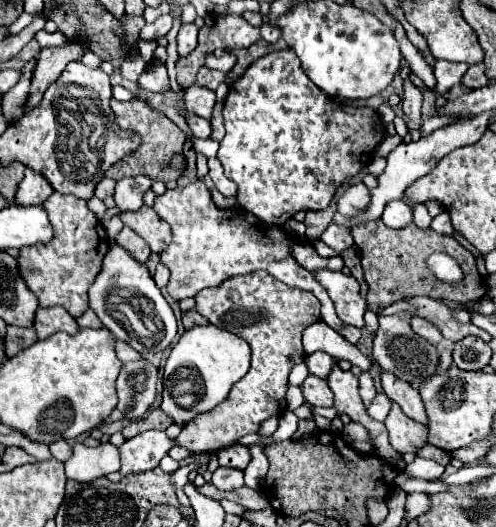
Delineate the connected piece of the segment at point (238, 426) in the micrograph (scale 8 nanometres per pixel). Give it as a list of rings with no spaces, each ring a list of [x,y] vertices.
[[[267,271],[231,277],[213,289],[199,291],[195,301],[195,309],[207,317],[209,323],[239,335],[249,347],[255,347],[255,359],[251,361],[249,373],[233,385],[229,397],[219,403],[219,407],[197,415],[181,429],[179,445],[193,453],[203,453],[231,445],[247,433],[257,433],[261,421],[279,417],[287,411],[287,377],[291,367],[305,359],[301,333],[305,327],[319,321],[319,301],[309,291],[275,281]]]

